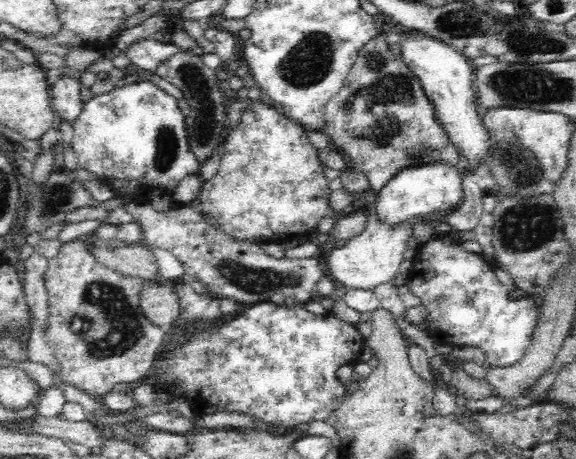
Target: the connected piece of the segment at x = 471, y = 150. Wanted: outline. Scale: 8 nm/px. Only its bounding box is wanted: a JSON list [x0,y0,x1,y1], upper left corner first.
[401,30,489,172]

